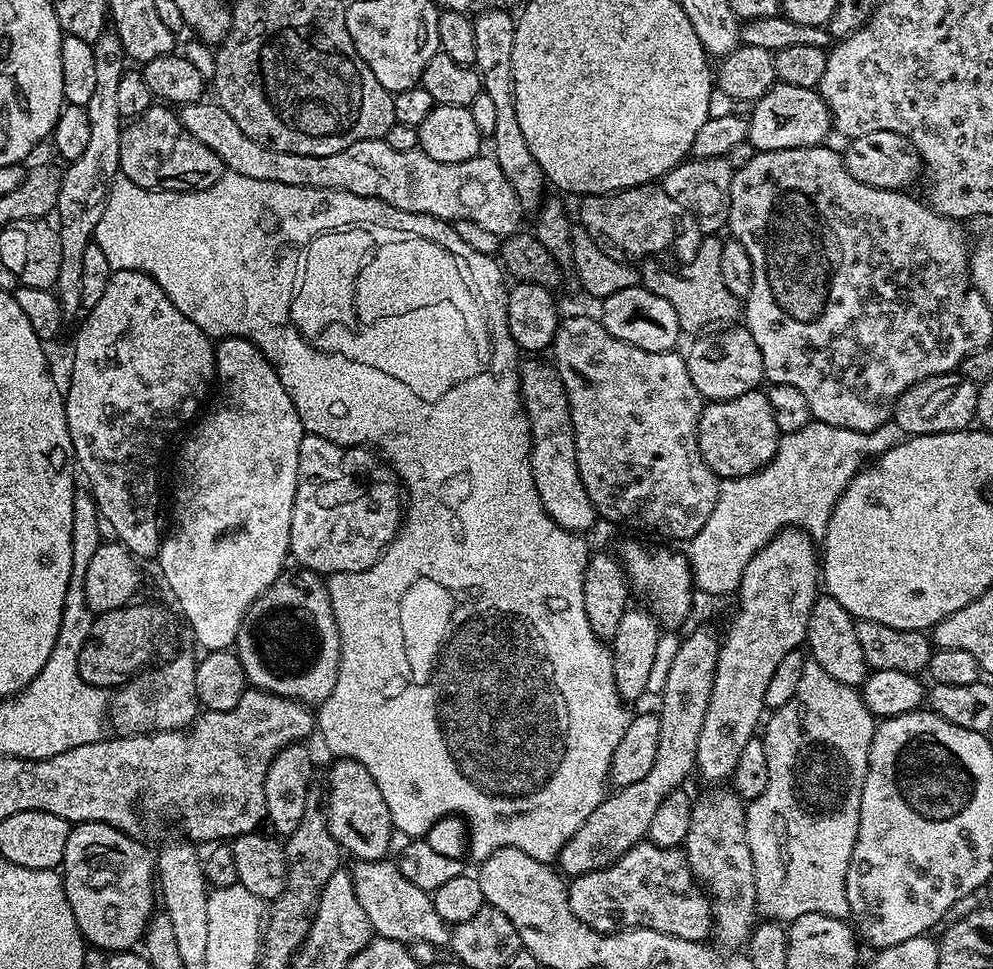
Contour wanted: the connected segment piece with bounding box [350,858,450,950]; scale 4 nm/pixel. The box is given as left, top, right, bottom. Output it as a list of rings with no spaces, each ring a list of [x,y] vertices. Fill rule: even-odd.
[[[391,859],[356,860],[350,871],[354,882],[354,894],[358,896],[358,906],[366,910],[370,926],[376,936],[390,938],[406,945],[432,944],[437,950],[443,949],[450,940],[449,925],[438,918],[431,895],[423,892],[414,882],[410,882],[400,872],[399,863]]]

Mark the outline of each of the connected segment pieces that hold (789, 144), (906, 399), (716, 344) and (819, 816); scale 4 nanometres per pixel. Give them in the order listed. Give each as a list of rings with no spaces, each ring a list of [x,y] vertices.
[[[776,82],[750,109],[752,116],[747,117],[747,141],[756,147],[757,152],[814,148],[823,145],[826,134],[833,129],[830,110],[816,88]]]
[[[959,371],[947,372],[910,386],[910,390],[906,390],[898,398],[891,420],[902,426],[905,437],[957,432],[969,427],[976,420],[977,406],[977,384],[960,375]]]
[[[728,326],[723,330],[716,330],[724,332],[713,331],[713,336],[702,341],[700,348],[692,348],[686,352],[690,382],[698,386],[698,394],[705,401],[738,398],[747,392],[757,391],[765,383],[762,350],[758,350],[758,342],[754,342],[747,327],[736,327]]]
[[[810,658],[805,659],[802,678],[798,682],[798,690],[794,694],[794,698],[790,698],[790,702],[786,702],[786,706],[775,709],[767,717],[762,728],[762,739],[766,746],[766,766],[770,773],[770,779],[766,782],[766,790],[762,790],[762,794],[758,794],[758,798],[751,801],[746,808],[750,854],[754,858],[756,910],[761,917],[777,922],[791,922],[802,918],[802,914],[826,914],[830,918],[838,918],[843,921],[847,921],[851,917],[850,902],[846,898],[846,870],[850,866],[850,858],[854,854],[854,842],[858,838],[862,786],[866,782],[870,742],[876,733],[877,723],[877,717],[873,716],[871,710],[864,705],[863,695],[853,685],[838,682],[838,678],[830,678],[830,674],[826,674],[826,670],[822,670],[822,666],[818,666],[818,662],[814,662]]]

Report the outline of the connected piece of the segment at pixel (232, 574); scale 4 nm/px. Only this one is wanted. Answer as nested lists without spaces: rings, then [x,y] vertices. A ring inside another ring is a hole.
[[[225,336],[215,349],[214,380],[217,385],[224,385],[216,401],[215,396],[211,401],[212,409],[203,413],[204,421],[202,416],[191,429],[192,437],[180,452],[180,465],[176,468],[180,485],[172,508],[172,529],[169,532],[167,529],[161,539],[158,557],[160,572],[204,652],[231,649],[246,610],[285,571],[284,559],[287,561],[290,556],[290,518],[300,461],[298,446],[306,434],[274,366],[249,340]]]

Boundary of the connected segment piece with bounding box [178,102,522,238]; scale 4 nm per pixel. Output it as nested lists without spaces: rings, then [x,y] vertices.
[[[215,102],[183,105],[178,115],[182,126],[190,130],[190,134],[194,134],[198,142],[210,146],[210,150],[214,150],[214,154],[222,158],[227,171],[246,174],[246,178],[258,178],[266,182],[286,182],[286,186],[346,190],[350,194],[390,202],[390,206],[398,206],[398,210],[410,210],[414,214],[430,214],[434,218],[442,218],[449,222],[457,220],[474,222],[482,226],[482,230],[490,230],[490,234],[498,234],[502,238],[511,235],[521,227],[520,199],[514,194],[514,186],[506,182],[506,174],[502,174],[502,166],[498,166],[496,159],[488,154],[475,156],[466,162],[434,162],[434,158],[419,150],[393,150],[383,139],[354,142],[354,146],[346,146],[346,150],[338,150],[338,154],[325,156],[290,154],[262,146],[254,142],[254,138],[246,138],[238,122],[234,122],[234,118],[230,118],[230,114],[226,114],[226,110],[222,110]]]

